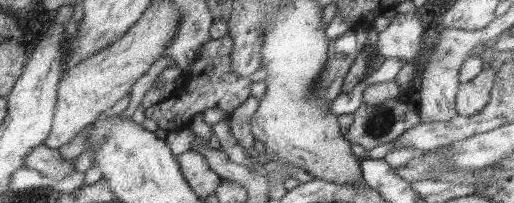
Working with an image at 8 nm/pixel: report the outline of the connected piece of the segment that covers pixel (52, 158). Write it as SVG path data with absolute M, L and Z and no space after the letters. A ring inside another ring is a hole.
M38 146L27 155L26 169L33 169L44 177L50 179L63 179L75 171L74 160L63 158L58 150Z

